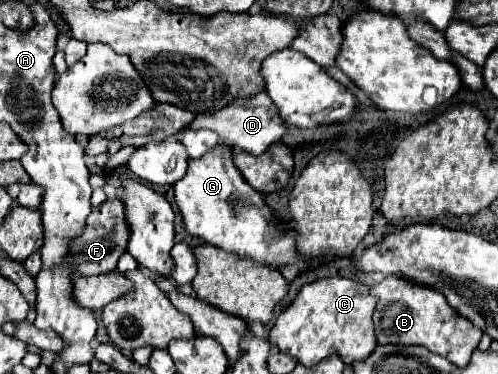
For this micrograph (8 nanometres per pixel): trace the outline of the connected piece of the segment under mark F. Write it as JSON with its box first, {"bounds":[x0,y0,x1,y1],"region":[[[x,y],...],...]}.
{"bounds":[69,199,129,275],"region":[[[119,199],[105,201],[103,205],[95,207],[83,227],[83,233],[69,243],[69,259],[75,275],[101,275],[101,273],[111,273],[117,267],[119,257],[125,253],[129,241],[129,229],[125,227],[125,215]]]}

